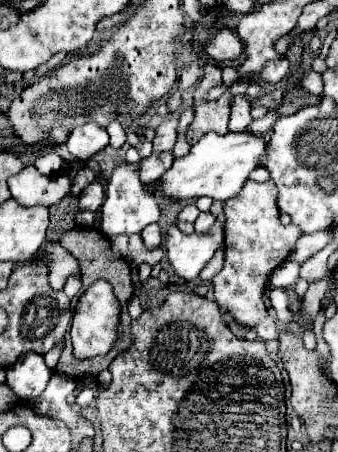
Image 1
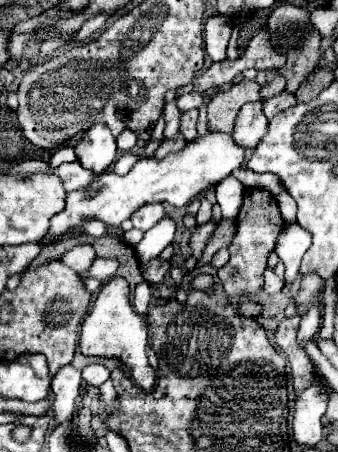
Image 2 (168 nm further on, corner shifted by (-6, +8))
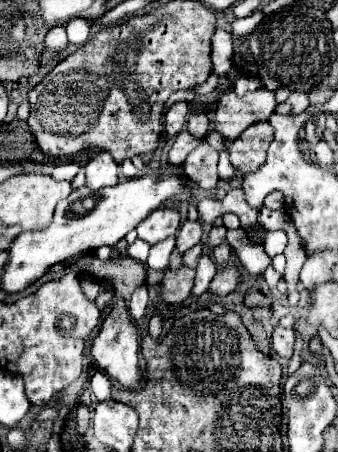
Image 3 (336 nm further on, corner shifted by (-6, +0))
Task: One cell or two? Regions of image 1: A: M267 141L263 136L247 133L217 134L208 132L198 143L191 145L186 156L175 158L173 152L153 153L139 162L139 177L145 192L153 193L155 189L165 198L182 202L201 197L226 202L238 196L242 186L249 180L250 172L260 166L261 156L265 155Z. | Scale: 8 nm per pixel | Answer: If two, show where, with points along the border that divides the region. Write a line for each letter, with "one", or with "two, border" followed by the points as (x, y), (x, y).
A: two, border (175, 158), (171, 165), (152, 183), (143, 185)

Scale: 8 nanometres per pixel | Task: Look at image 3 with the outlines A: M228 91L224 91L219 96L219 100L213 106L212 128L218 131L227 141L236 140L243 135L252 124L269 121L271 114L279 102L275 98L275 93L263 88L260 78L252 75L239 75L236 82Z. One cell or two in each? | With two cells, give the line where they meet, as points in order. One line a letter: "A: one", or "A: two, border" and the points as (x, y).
A: two, border (231, 87), (239, 94), (262, 87)

